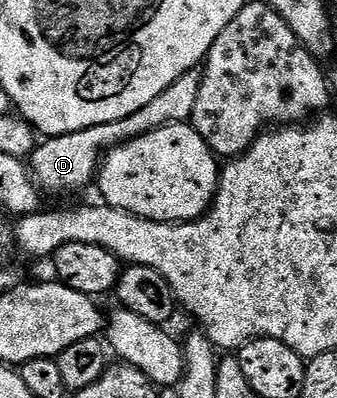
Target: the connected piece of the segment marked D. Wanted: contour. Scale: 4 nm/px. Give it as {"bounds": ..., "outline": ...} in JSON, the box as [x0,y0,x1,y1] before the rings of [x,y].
{"bounds":[29,70,202,193],"outline":[[[199,70],[181,74],[181,78],[173,82],[173,86],[161,90],[161,94],[157,94],[157,98],[149,102],[149,106],[141,106],[141,110],[137,110],[137,114],[129,114],[129,118],[105,122],[101,126],[89,126],[85,130],[69,134],[46,137],[42,142],[36,143],[35,150],[29,157],[31,179],[44,193],[75,192],[78,188],[85,187],[90,180],[92,183],[96,179],[104,155],[111,149],[158,128],[188,123],[193,114],[193,105],[197,103],[197,90],[201,90],[202,77],[202,71]]]}

